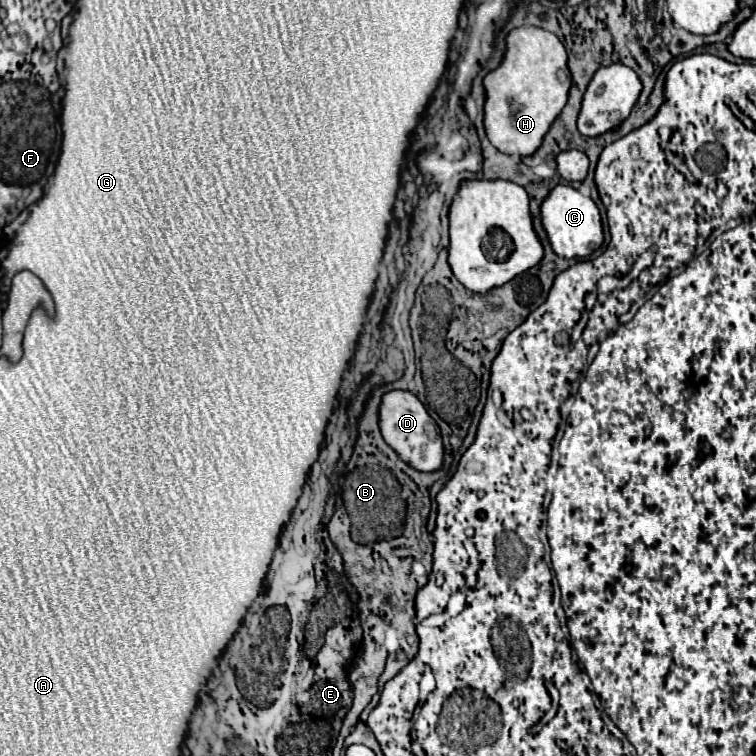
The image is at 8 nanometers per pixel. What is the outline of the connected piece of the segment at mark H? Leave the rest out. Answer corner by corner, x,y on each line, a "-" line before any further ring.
517,27
507,37
507,53
503,63
485,77
487,101
485,101
485,133
493,147
505,155
531,157
543,143
549,127
567,103
569,87
573,83
571,71
567,67
567,51
557,35
539,27

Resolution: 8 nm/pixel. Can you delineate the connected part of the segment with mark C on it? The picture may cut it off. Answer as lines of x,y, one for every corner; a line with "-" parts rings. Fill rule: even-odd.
557,185
547,199
541,205
541,217
543,217
543,227
549,235
549,241
553,245
553,251
559,257
565,259
575,259
575,257
587,257
595,249
599,249
605,241
603,237
603,223
597,205
593,203
591,197
581,195
575,187
571,185

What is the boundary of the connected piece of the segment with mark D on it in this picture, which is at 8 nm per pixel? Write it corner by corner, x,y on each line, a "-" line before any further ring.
391,391
383,397
379,409
379,427
387,445
403,459
407,465
421,473
433,473
443,465
443,439
439,437
439,427
435,419
427,413
425,405
407,391

